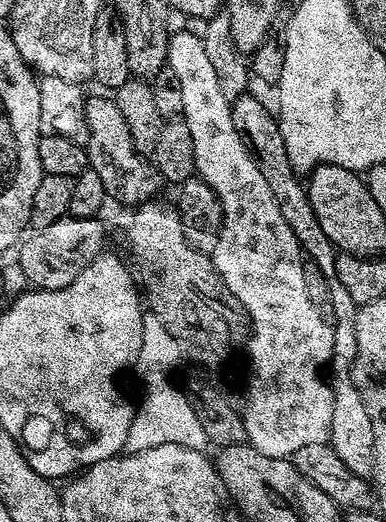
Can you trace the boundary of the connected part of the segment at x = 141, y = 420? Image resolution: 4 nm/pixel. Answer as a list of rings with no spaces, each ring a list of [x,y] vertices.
[[[149,312],[143,313],[143,340],[136,369],[142,381],[142,399],[136,402],[132,428],[128,428],[128,440],[125,453],[139,454],[144,448],[156,448],[160,444],[180,444],[184,448],[205,451],[208,443],[204,436],[204,427],[200,424],[200,416],[196,416],[194,405],[190,402],[189,393],[174,394],[178,386],[173,382],[174,366],[184,359],[181,344],[164,328],[160,316]]]

